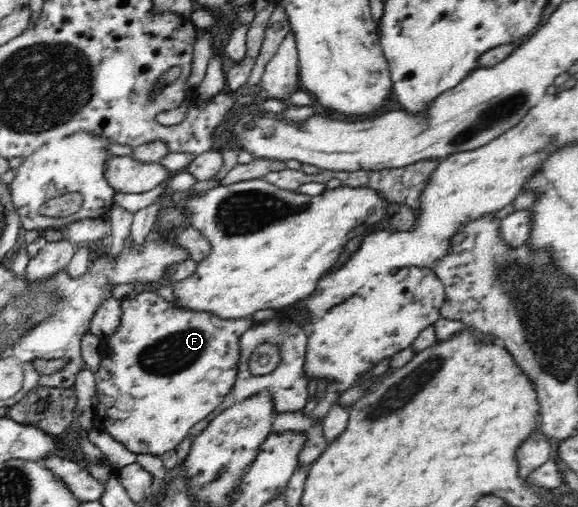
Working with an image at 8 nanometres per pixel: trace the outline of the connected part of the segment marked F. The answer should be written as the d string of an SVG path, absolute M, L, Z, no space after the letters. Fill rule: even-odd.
M142 292L136 295L134 299L126 297L120 299L120 301L120 326L115 330L114 334L104 336L104 340L99 347L99 366L97 370L92 371L95 378L95 394L98 398L98 405L96 405L96 412L93 416L94 422L101 429L108 432L114 440L122 443L128 451L162 457L166 452L174 450L176 445L186 438L190 427L194 427L198 421L208 417L229 395L230 387L236 381L239 338L248 329L252 328L252 319L222 320L218 316L210 314L210 312L183 311L182 309L177 309L173 303L166 301L156 293Z

